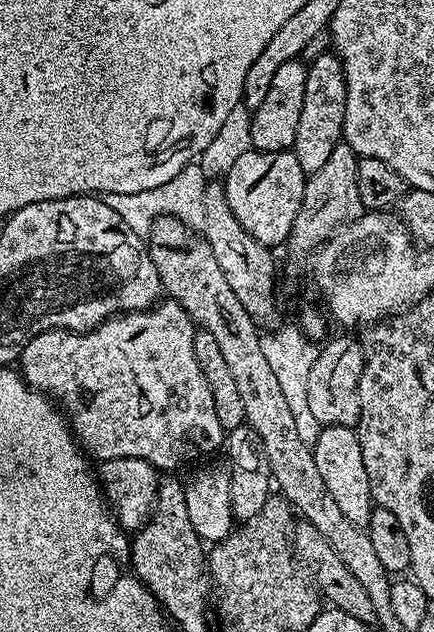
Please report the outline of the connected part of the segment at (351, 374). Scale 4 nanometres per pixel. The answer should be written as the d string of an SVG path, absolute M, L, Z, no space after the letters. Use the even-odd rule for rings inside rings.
M356 337L333 338L317 351L317 359L312 365L311 376L308 377L308 407L321 427L350 426L356 427L361 409L359 408L359 376L363 376L365 357L361 351L361 343Z

